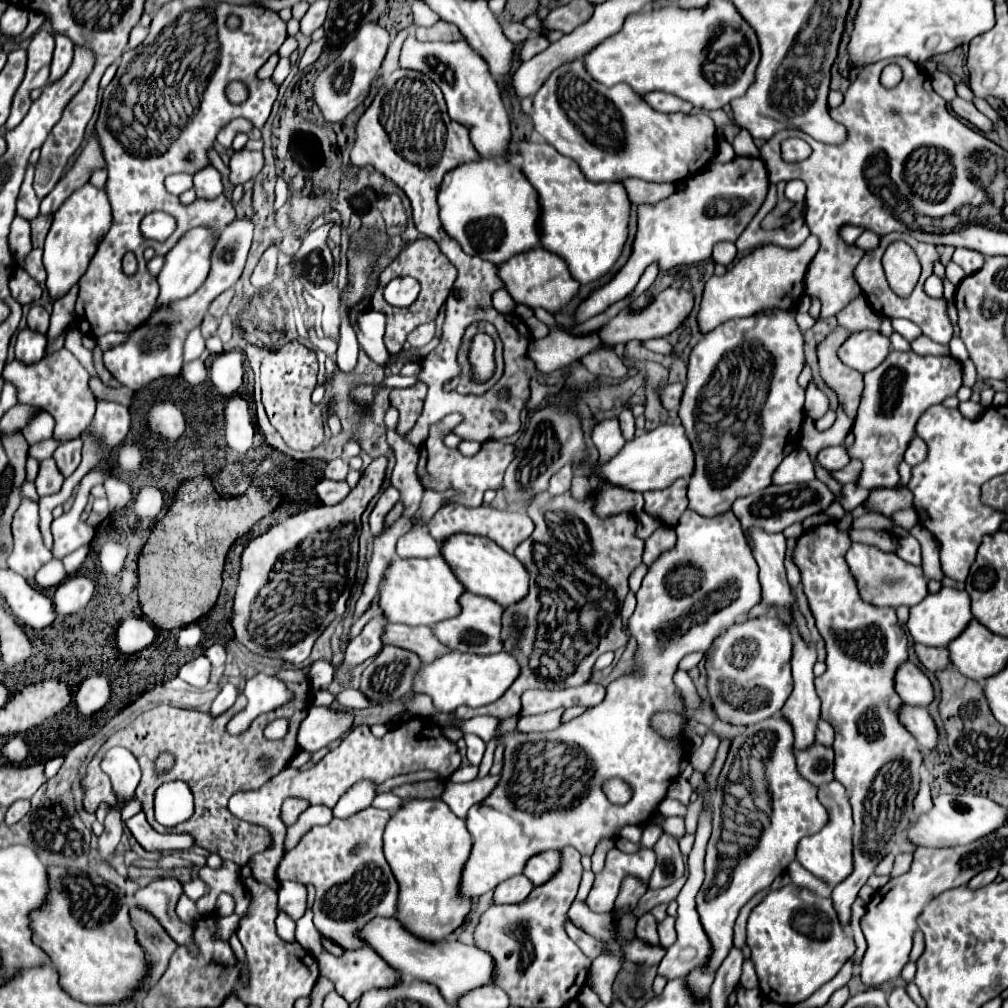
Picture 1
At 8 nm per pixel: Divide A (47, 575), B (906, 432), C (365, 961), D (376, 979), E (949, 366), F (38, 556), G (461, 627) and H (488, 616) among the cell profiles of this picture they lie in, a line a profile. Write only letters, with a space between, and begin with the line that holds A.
A
B E
C D
F
G H

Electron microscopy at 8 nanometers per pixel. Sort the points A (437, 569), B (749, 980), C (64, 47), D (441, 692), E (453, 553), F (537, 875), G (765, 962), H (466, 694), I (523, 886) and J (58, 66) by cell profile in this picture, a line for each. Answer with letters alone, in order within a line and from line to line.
A
B
C J
D H
E
F
G
I

